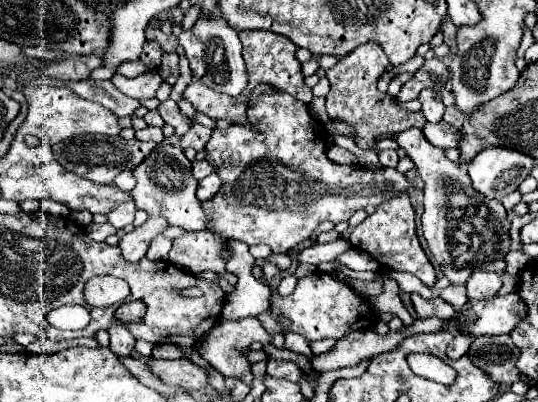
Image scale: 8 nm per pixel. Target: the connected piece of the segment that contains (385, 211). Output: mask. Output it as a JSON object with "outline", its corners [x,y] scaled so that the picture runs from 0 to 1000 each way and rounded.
{"outline":[[[745,480],[742,490],[730,490],[716,505],[708,505],[693,535],[686,535],[675,555],[667,555],[656,570],[656,585],[664,585],[664,595],[671,600],[671,609],[678,614],[664,614],[667,624],[678,624],[686,634],[693,634],[693,644],[701,644],[701,654],[716,669],[730,669],[730,674],[757,674],[768,679],[775,694],[783,694],[794,714],[805,714],[812,704],[812,679],[794,639],[794,629],[786,624],[775,580],[771,580],[771,525],[760,505],[760,485]]]}

